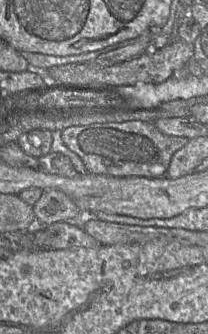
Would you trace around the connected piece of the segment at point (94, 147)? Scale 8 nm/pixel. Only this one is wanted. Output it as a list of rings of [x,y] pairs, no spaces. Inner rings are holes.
[[[139,120],[94,123],[62,130],[65,145],[83,161],[86,171],[114,177],[168,177],[172,156],[189,141],[162,133],[154,123]]]

